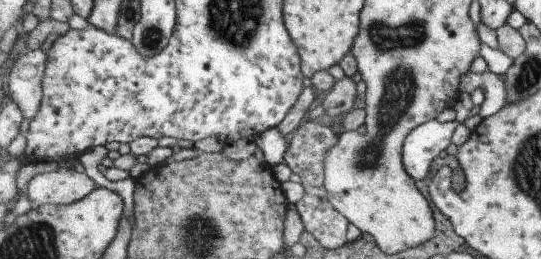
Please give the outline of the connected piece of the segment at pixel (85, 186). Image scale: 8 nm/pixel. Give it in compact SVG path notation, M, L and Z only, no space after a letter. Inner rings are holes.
M59 167L55 171L35 175L28 182L26 194L32 207L67 206L89 196L97 187L84 172Z

